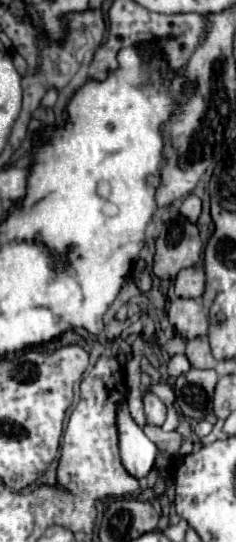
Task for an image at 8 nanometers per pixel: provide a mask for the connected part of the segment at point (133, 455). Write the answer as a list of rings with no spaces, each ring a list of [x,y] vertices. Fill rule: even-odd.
[[[126,403],[120,405],[118,409],[118,433],[120,433],[120,455],[126,471],[136,479],[146,477],[152,471],[158,449],[132,421]]]

